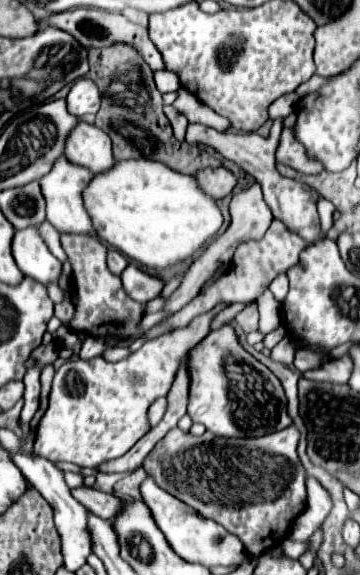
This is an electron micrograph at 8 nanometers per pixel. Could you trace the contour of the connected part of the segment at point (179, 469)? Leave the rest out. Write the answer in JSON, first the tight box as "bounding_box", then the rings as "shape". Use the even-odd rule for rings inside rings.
{"bounding_box":[142,426,306,558],"shape":[[[294,426],[260,438],[218,438],[212,432],[192,436],[190,432],[174,428],[154,446],[142,466],[160,488],[198,510],[204,518],[212,518],[228,532],[236,534],[242,540],[246,554],[257,558],[258,538],[284,538],[290,530],[290,522],[306,506],[306,472],[296,454],[298,436],[300,434]]]}

